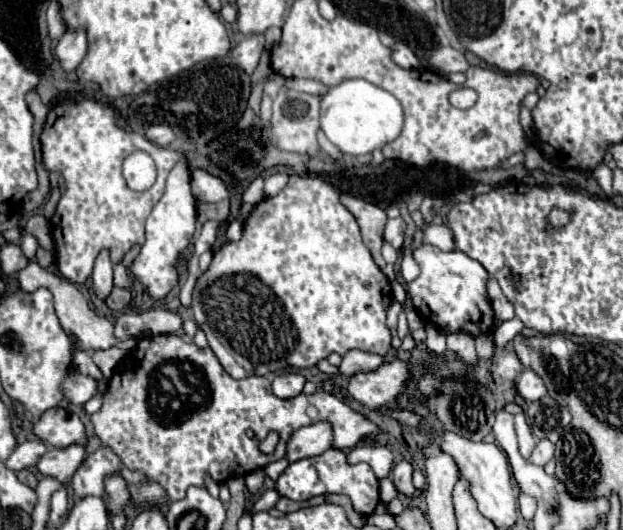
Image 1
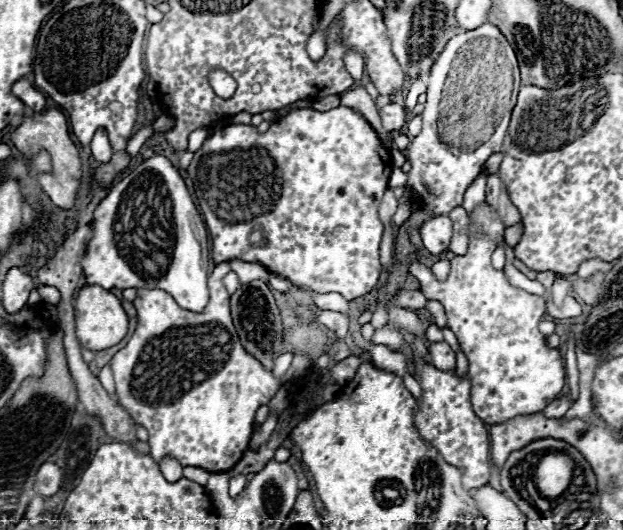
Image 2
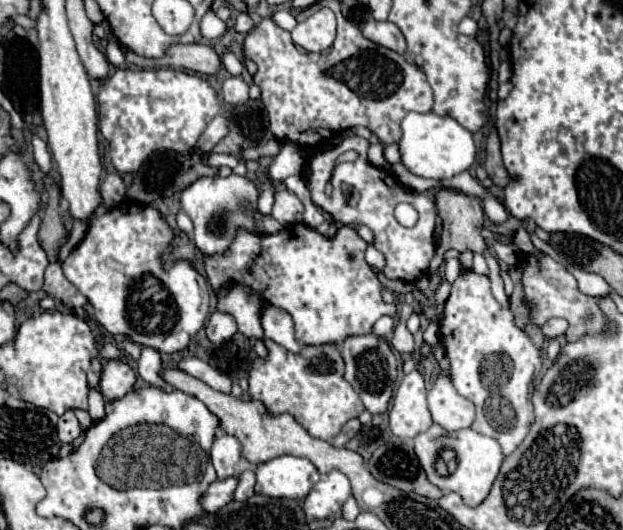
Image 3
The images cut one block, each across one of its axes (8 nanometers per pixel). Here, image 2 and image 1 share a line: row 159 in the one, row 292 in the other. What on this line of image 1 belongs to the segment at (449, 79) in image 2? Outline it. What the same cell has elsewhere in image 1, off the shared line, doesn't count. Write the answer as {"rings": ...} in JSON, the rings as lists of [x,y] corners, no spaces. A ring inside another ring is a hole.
{"rings":[[[420,246],[412,254],[420,266],[420,276],[406,284],[406,292],[420,316],[444,334],[490,334],[494,328],[494,310],[488,298],[488,272],[484,266],[460,250],[444,252],[436,246]]]}

